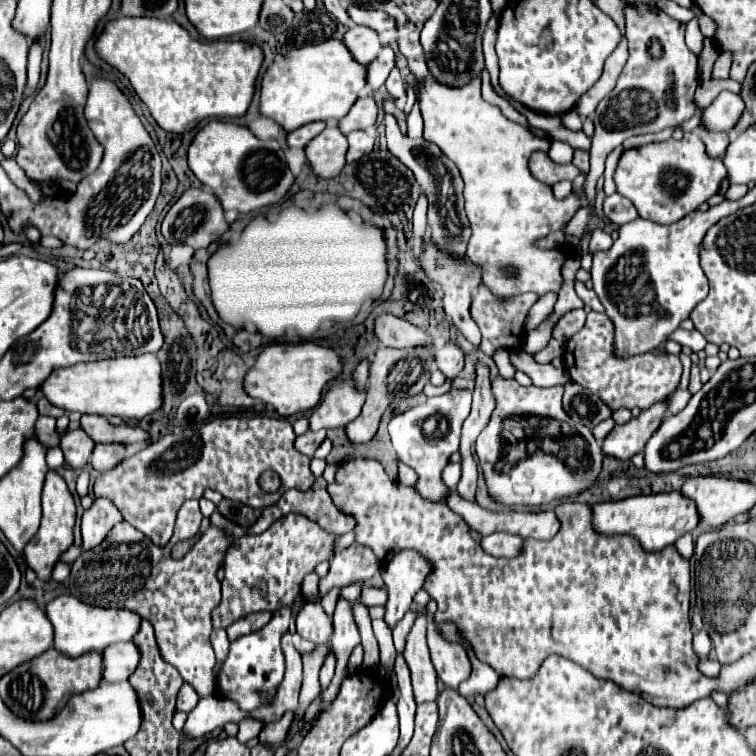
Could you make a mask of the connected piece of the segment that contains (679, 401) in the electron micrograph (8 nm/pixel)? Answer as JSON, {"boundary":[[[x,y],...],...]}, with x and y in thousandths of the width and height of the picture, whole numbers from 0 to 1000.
{"boundary":[[[896,515],[892,520],[884,524],[884,548],[892,549],[901,544],[911,532],[915,521],[910,515]]]}

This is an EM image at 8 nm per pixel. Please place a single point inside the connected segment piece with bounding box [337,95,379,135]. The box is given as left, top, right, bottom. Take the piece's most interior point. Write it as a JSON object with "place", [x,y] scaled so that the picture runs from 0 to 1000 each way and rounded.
{"place":[480,151]}

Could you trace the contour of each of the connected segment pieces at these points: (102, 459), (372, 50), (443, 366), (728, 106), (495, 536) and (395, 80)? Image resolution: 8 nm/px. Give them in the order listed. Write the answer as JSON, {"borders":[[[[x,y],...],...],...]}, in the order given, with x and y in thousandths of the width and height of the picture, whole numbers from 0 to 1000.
{"borders":[[[[131,586],[126,589],[123,602],[120,602],[120,618],[134,626],[144,623],[152,615],[157,615],[157,610],[165,607],[165,597],[168,591],[157,586]]],[[[478,33],[464,36],[456,44],[454,57],[467,70],[467,75],[480,86],[488,86],[504,67],[501,46],[493,38],[485,38],[485,36],[478,36]]],[[[594,454],[586,462],[575,464],[575,480],[591,501],[602,501],[612,488],[612,464],[604,462],[599,454]]],[[[951,123],[946,134],[927,144],[927,165],[935,173],[959,173],[964,176],[983,149],[983,131],[972,123]]],[[[660,702],[660,705],[649,705],[649,708],[639,710],[636,724],[639,724],[647,734],[652,734],[652,737],[679,739],[679,737],[687,737],[687,734],[689,734],[692,713],[684,710],[684,708]]],[[[521,89],[520,94],[517,94],[515,104],[509,107],[509,115],[512,115],[512,120],[515,120],[515,126],[517,126],[520,131],[528,131],[528,128],[537,124],[536,110],[525,89]]]]}

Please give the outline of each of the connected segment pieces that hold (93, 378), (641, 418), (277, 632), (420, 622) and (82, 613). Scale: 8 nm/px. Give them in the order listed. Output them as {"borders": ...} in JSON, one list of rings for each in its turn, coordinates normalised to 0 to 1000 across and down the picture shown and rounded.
{"borders":[[[[202,467],[184,472],[149,472],[126,480],[102,480],[97,485],[73,488],[54,509],[60,525],[86,541],[89,546],[126,546],[126,549],[155,549],[163,554],[189,554],[216,536],[216,504],[213,483]]],[[[874,530],[853,544],[848,544],[843,552],[837,552],[827,562],[813,562],[813,567],[800,578],[795,597],[803,604],[819,604],[821,610],[835,607],[837,602],[848,599],[861,581],[861,575],[869,570],[877,549],[882,544],[882,533]]],[[[374,803],[361,811],[361,819],[343,835],[321,840],[306,851],[303,866],[295,874],[295,882],[287,893],[287,914],[284,919],[295,925],[306,925],[321,940],[335,940],[343,933],[356,933],[364,925],[364,911],[369,901],[374,901],[377,874],[372,861],[372,843],[382,832],[382,803]]],[[[549,811],[549,824],[538,840],[538,851],[536,851],[536,861],[533,861],[536,874],[544,885],[546,914],[549,914],[552,930],[575,927],[575,922],[578,922],[578,890],[567,872],[562,832],[565,832],[565,813]]],[[[81,787],[70,792],[62,803],[62,813],[73,829],[73,858],[81,864],[89,864],[91,869],[102,869],[115,861],[136,861],[142,853],[157,851],[157,848],[173,848],[179,837],[184,835],[184,827],[189,816],[171,806],[136,806],[123,803],[115,798],[107,798],[97,787]]]]}

